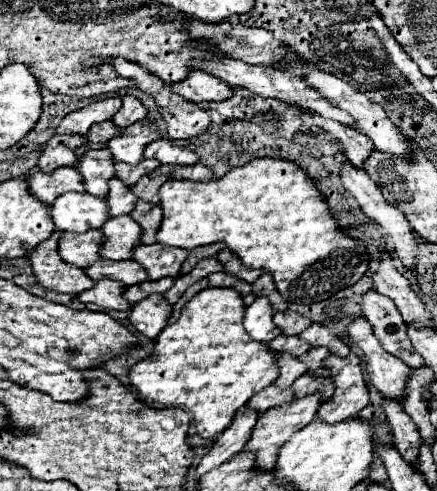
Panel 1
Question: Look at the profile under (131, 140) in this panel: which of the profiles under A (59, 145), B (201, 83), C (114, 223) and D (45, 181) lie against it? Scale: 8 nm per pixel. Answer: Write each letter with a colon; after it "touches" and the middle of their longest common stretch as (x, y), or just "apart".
A: apart
B: apart
C: apart
D: apart

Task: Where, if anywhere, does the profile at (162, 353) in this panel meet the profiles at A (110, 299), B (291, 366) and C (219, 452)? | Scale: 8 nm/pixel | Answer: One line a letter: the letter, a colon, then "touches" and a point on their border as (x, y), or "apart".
A: apart
B: touches (277, 367)
C: touches (230, 421)

